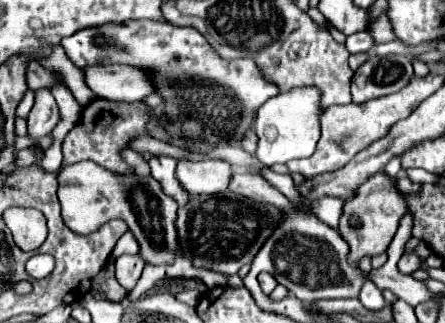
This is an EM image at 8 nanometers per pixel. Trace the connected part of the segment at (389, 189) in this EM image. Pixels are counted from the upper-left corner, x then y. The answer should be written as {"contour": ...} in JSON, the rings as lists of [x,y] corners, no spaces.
{"contour":[[[381,171],[377,177],[369,177],[369,181],[361,185],[353,201],[345,203],[339,223],[339,233],[351,247],[349,261],[359,261],[363,255],[373,257],[387,251],[391,239],[395,237],[399,219],[407,213],[407,209],[405,209],[405,197],[397,193],[397,185],[393,185],[393,181],[395,179],[391,179],[385,171]]]}

